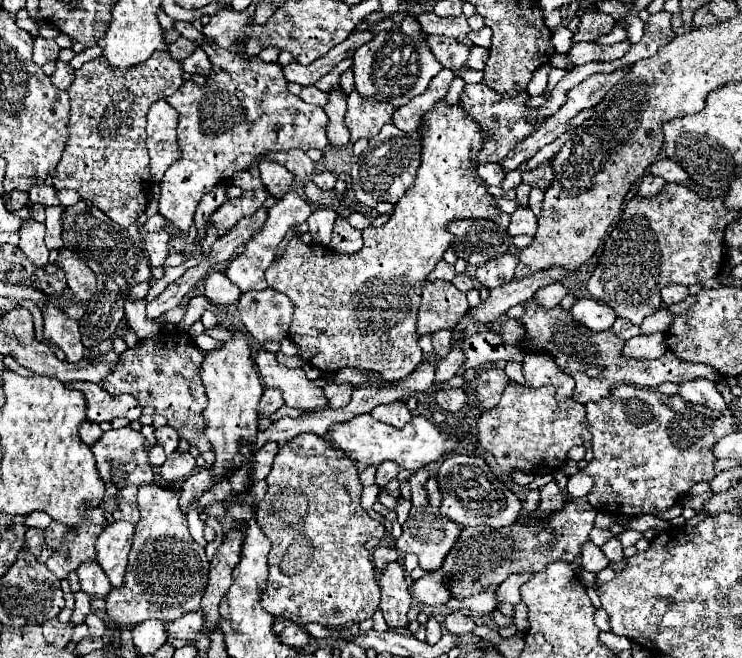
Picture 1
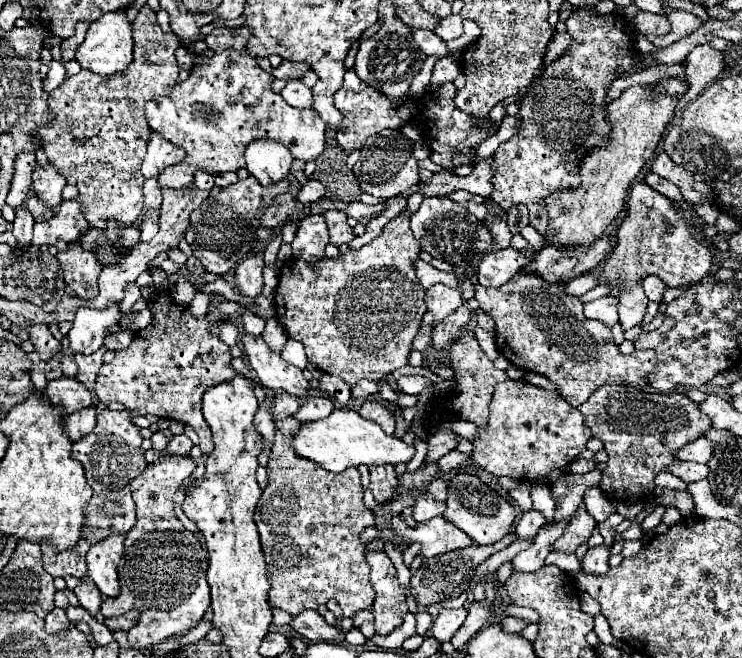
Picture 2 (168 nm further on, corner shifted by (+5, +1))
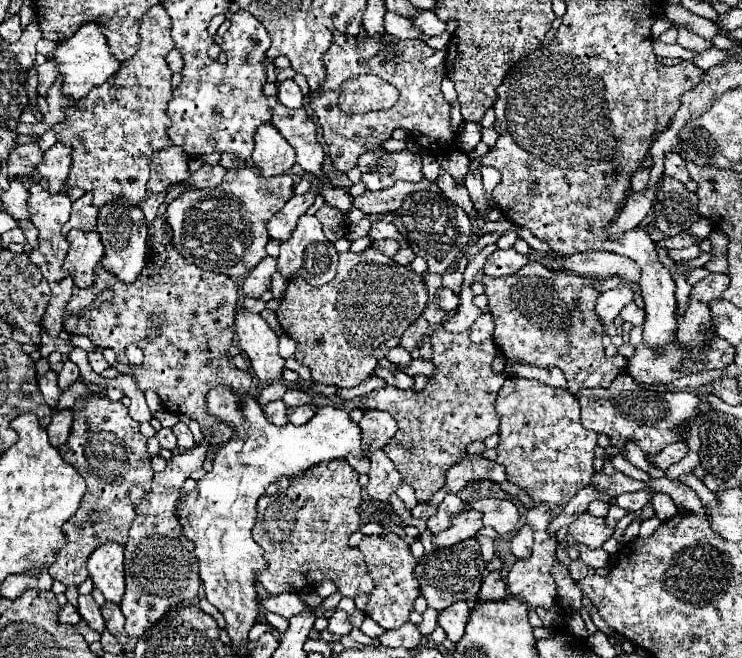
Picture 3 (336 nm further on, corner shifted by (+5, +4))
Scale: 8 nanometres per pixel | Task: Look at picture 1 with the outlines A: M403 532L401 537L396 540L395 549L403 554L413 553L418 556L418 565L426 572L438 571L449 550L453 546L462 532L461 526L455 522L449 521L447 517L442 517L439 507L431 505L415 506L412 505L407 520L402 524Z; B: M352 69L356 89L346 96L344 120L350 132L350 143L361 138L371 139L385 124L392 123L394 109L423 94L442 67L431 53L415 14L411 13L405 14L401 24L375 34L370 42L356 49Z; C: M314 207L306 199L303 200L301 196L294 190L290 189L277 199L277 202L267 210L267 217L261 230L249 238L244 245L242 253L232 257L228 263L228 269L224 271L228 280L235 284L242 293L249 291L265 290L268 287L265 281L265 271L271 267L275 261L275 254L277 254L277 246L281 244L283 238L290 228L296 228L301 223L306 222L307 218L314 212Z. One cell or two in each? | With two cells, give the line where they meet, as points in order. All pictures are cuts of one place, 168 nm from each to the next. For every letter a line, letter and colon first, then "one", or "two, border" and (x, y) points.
A: one
B: two, border (356, 89), (363, 97), (370, 97), (374, 101), (387, 101), (394, 108)
C: one

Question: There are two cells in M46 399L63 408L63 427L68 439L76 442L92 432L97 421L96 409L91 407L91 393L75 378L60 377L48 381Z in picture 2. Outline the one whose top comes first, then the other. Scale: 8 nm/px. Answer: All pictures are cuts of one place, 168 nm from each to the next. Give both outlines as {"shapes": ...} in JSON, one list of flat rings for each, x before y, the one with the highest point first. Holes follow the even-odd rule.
{"shapes":[[[60,377,48,381,44,393,49,403,63,408,63,416,91,406,90,390,75,378]],[[94,407,82,408,71,415,63,416,64,432,67,432,70,441,76,442,92,432,96,421,97,414]]]}

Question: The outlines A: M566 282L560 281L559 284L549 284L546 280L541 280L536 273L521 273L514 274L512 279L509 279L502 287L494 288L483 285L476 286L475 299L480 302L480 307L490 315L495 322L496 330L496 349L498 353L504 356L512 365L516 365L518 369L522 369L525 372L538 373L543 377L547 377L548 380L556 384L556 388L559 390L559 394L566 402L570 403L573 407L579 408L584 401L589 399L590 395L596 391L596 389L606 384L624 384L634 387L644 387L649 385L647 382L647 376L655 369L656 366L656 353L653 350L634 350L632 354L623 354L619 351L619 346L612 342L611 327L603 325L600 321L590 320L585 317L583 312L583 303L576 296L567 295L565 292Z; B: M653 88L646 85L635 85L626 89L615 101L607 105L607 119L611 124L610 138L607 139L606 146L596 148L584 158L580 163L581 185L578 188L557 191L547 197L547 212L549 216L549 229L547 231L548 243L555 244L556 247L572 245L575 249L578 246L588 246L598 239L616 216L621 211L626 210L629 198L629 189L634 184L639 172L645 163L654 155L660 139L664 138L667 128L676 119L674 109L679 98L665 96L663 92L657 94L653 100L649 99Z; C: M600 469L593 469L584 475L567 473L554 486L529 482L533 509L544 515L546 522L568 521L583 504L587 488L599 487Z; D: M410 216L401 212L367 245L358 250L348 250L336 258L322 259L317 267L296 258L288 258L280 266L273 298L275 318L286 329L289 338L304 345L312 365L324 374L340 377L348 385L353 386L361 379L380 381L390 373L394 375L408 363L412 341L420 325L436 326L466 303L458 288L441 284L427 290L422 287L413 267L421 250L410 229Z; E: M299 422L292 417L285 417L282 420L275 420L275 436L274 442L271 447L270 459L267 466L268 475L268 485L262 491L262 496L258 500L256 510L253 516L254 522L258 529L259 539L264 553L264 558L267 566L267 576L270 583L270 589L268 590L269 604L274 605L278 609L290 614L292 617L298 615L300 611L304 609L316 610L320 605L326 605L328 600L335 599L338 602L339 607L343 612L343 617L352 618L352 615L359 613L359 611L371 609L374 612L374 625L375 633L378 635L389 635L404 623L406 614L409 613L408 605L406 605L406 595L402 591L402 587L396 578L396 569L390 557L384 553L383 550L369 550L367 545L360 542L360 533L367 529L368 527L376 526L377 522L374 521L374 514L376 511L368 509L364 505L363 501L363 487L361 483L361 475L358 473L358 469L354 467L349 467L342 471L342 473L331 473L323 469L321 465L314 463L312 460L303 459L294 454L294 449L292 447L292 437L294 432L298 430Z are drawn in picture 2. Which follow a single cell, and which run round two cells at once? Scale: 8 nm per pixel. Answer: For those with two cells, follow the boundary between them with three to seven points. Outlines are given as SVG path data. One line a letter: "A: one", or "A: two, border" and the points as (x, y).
A: one
B: one
C: two, border (549, 486), (551, 497), (555, 502), (553, 521)
D: two, border (425, 290), (424, 301), (426, 310), (422, 314), (422, 323)
E: two, border (367, 548), (364, 558), (369, 569), (369, 582), (374, 590), (371, 608)

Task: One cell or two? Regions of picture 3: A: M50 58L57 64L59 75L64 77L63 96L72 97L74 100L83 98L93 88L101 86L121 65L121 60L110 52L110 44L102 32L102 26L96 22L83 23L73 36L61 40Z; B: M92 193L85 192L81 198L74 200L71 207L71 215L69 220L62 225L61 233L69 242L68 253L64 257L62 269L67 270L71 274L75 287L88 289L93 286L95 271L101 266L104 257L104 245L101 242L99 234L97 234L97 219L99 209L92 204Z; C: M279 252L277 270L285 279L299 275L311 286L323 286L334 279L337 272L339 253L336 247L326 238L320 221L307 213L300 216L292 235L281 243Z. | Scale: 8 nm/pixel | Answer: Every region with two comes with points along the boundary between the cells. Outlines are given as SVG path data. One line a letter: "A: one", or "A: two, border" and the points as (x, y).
A: one
B: two, border (96, 230), (85, 231), (73, 228), (64, 236)
C: one

